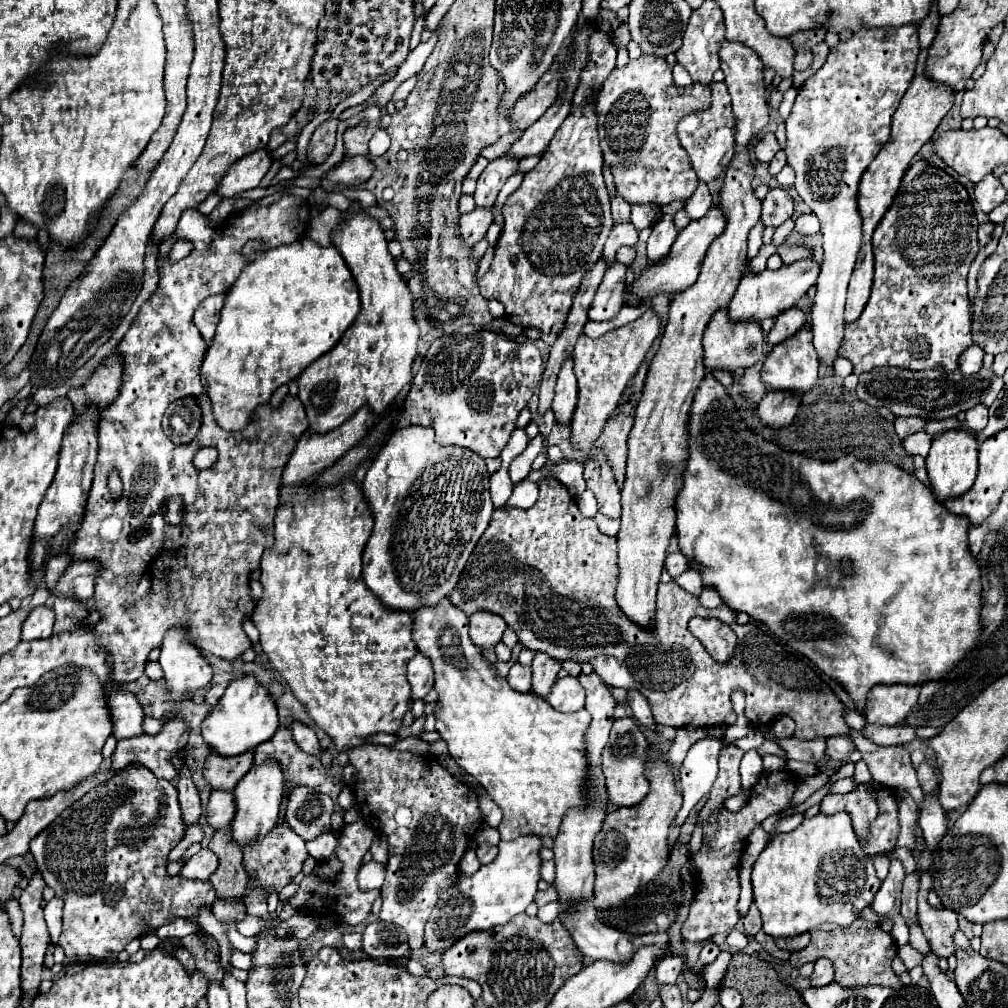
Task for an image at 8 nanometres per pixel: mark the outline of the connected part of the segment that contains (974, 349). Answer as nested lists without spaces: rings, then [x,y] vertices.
[[[972,343],[962,355],[960,355],[960,371],[964,371],[964,375],[974,375],[982,369],[982,357],[984,357],[984,349],[978,347],[976,343]]]

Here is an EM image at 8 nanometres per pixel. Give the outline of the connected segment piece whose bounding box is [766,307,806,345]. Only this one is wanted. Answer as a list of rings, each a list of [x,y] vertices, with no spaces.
[[[790,307],[788,311],[782,311],[780,315],[774,317],[774,325],[766,335],[766,341],[770,345],[778,345],[784,339],[792,337],[798,329],[802,329],[802,325],[806,323],[806,315],[802,309],[798,307]]]

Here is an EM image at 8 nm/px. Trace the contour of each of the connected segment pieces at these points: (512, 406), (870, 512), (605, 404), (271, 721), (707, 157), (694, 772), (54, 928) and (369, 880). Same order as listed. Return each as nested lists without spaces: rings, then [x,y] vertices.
[[[462,325],[430,345],[412,379],[404,413],[412,425],[432,427],[440,445],[460,445],[484,459],[498,457],[540,377],[542,357],[534,343],[518,343],[484,327]]]
[[[712,375],[702,379],[696,389],[694,403],[688,417],[688,461],[682,473],[682,487],[676,495],[676,531],[680,551],[688,557],[690,569],[698,569],[702,575],[702,585],[712,587],[720,593],[722,601],[736,613],[748,613],[754,621],[768,625],[768,629],[780,637],[794,651],[808,657],[822,673],[840,683],[852,697],[856,709],[864,715],[864,703],[870,687],[876,683],[896,685],[922,685],[926,679],[940,679],[980,635],[980,571],[976,567],[976,557],[968,551],[968,519],[952,515],[932,493],[932,489],[920,483],[914,475],[906,473],[890,461],[866,461],[852,454],[838,457],[834,461],[808,459],[794,455],[766,441],[762,435],[748,429],[748,425],[738,415],[738,409]]]
[[[646,311],[632,323],[622,325],[620,329],[608,331],[598,339],[590,339],[580,335],[574,347],[574,375],[578,379],[578,403],[572,415],[572,439],[576,447],[588,447],[596,435],[600,435],[600,427],[608,421],[612,411],[616,409],[628,381],[636,375],[642,359],[646,357],[652,341],[660,335],[660,319],[654,311]]]
[[[244,675],[228,683],[222,699],[204,719],[202,735],[212,745],[212,751],[220,755],[240,755],[272,739],[276,729],[278,729],[278,715],[270,691],[262,687],[254,675]]]
[[[710,83],[712,89],[712,101],[706,111],[700,113],[690,113],[678,121],[676,133],[680,139],[680,145],[686,149],[692,167],[696,169],[696,175],[704,183],[712,183],[718,179],[724,169],[728,167],[730,159],[734,157],[734,127],[736,127],[736,117],[732,113],[732,99],[730,93],[726,91],[726,83]]]
[[[704,737],[692,745],[692,749],[688,751],[688,755],[680,767],[680,785],[682,785],[684,803],[682,803],[682,809],[678,811],[676,819],[672,821],[672,827],[668,833],[670,851],[678,839],[680,829],[682,829],[688,813],[692,811],[692,807],[712,789],[712,783],[718,773],[720,749],[722,749],[720,739]]]
[[[54,897],[44,907],[44,919],[46,919],[48,931],[50,931],[54,943],[58,943],[58,937],[60,937],[60,931],[62,931],[62,907],[64,907],[64,903],[62,903],[60,897]]]
[[[368,861],[360,867],[358,873],[358,885],[360,889],[380,889],[386,877],[386,867],[376,861]]]

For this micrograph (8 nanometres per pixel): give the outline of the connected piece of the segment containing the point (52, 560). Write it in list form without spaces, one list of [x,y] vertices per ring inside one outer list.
[[[64,553],[50,555],[50,557],[46,559],[46,577],[44,577],[44,581],[46,581],[46,587],[48,587],[48,589],[56,587],[60,575],[66,571],[68,565],[70,565],[70,561],[68,561],[68,555],[64,555]]]

